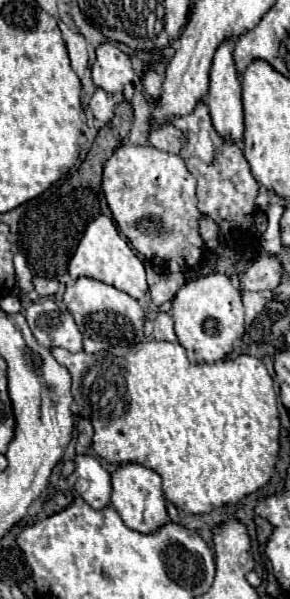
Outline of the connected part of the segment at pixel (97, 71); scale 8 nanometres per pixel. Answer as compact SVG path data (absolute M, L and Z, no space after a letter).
M100 43L96 47L96 61L92 65L92 81L110 93L122 91L126 83L134 81L134 69L130 57L112 43Z

